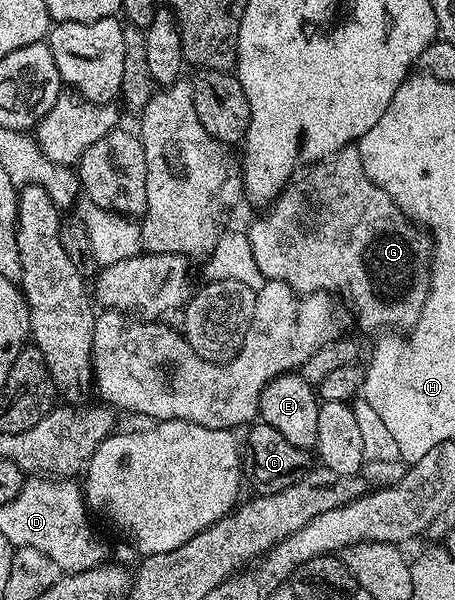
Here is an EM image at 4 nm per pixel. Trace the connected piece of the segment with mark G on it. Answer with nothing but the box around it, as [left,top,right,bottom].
[247,146,435,334]

